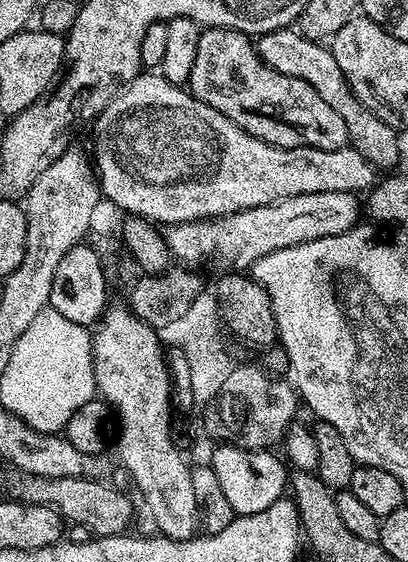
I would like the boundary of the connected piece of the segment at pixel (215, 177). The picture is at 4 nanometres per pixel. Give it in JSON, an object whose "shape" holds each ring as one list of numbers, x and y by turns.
{"shape":[[144,70,140,75,134,77,100,112,91,128,92,152,90,151,90,156,94,161,94,171,98,177,103,199,107,203,109,200,114,207,121,208,124,214,144,217,160,226,181,224,191,220,211,220,213,216,228,216,231,212,241,212,254,206,266,206,278,202,282,198,294,198,298,194,318,194,319,192,355,192,360,194,371,189,378,180,378,169,366,158,362,158,362,154,358,154,358,150,354,150,350,146,338,150,318,150,317,148,279,148,273,144,267,144,246,134,246,130,242,130,234,122,230,122,230,118,226,118,226,114,218,114,218,110,214,110,210,106,206,106,206,102,194,98,191,92,185,90,181,85,170,83,156,70]]}

